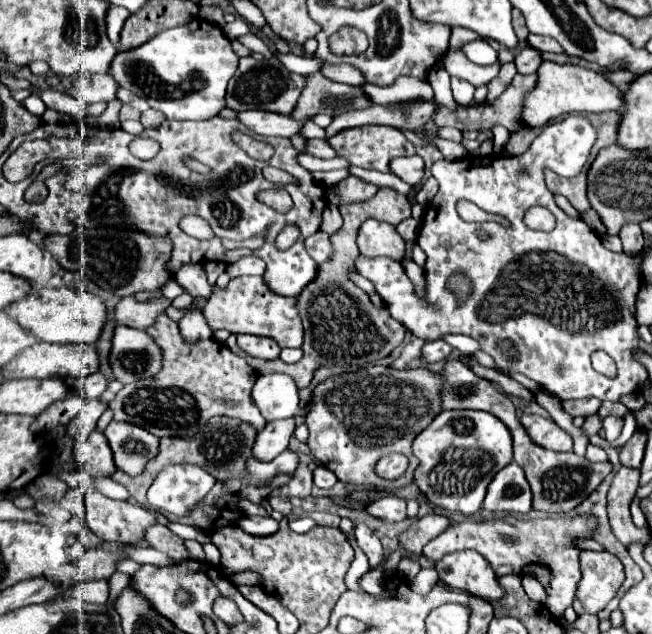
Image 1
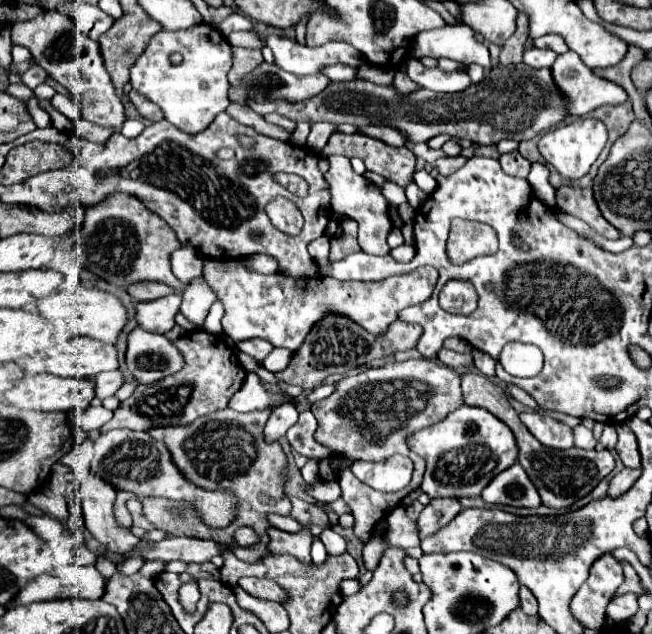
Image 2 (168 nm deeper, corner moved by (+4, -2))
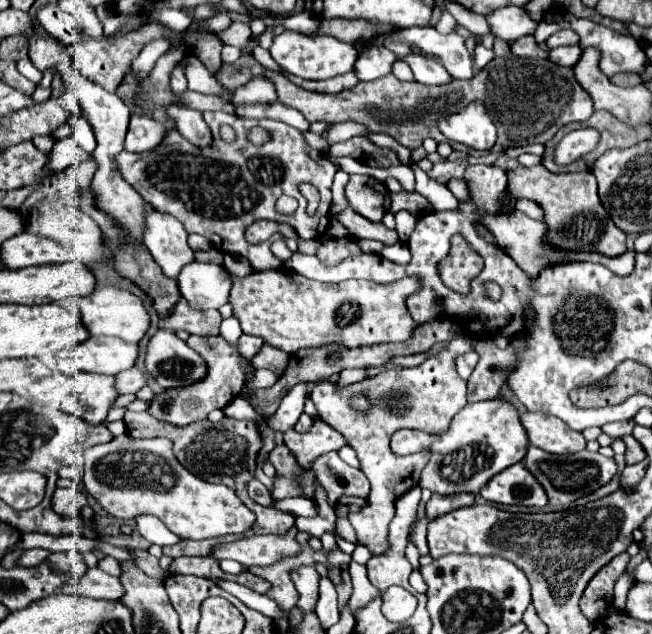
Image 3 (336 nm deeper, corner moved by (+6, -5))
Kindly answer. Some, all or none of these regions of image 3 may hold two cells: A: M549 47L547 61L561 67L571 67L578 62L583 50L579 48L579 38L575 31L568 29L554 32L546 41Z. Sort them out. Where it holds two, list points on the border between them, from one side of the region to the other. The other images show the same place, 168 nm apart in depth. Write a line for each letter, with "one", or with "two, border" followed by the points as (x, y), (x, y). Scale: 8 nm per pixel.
A: two, border (578, 44), (561, 45), (549, 49)

